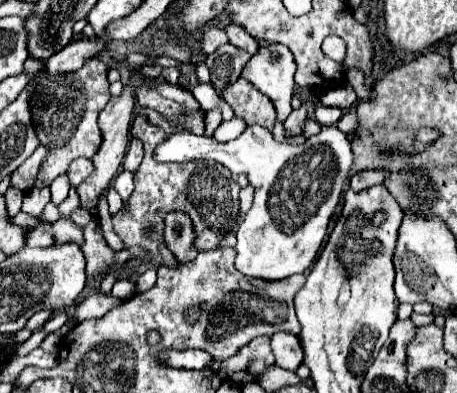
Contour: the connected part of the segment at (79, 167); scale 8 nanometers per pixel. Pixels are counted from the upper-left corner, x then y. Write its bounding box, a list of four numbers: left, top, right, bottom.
[68,158,92,186]

